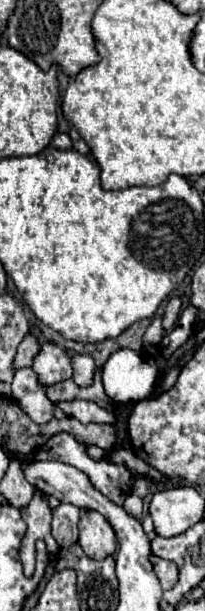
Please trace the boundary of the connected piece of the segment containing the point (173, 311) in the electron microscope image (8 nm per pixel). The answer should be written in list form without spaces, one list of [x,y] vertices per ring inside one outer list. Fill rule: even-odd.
[[[178,297],[168,300],[164,314],[162,316],[162,326],[165,331],[169,331],[173,328],[175,322],[179,317],[181,305],[181,299]]]

